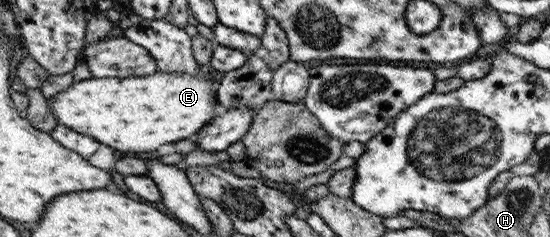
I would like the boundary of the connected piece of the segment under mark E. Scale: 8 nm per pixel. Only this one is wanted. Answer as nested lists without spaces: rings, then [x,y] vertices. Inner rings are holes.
[[[158,71],[152,75],[143,76],[143,78],[90,77],[85,81],[73,81],[67,89],[53,95],[49,99],[48,105],[57,124],[130,155],[155,151],[160,145],[173,144],[180,140],[192,138],[199,133],[211,121],[212,112],[219,105],[215,91],[212,91],[213,81],[211,75],[177,75]]]

